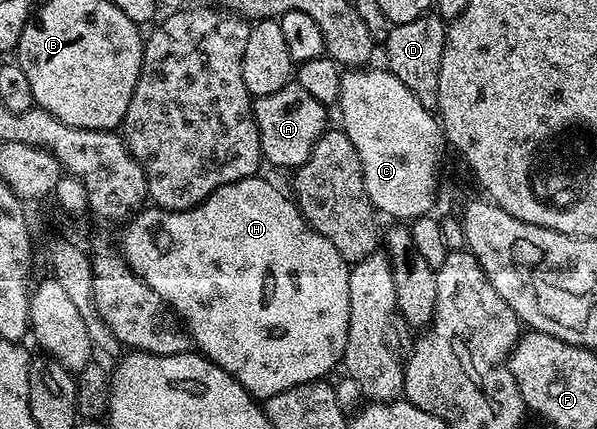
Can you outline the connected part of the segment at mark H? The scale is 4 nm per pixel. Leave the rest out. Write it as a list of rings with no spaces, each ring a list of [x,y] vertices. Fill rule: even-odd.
[[[262,176],[245,178],[222,186],[216,192],[209,194],[199,206],[193,206],[187,210],[143,208],[122,228],[120,253],[122,259],[132,268],[132,272],[136,272],[136,276],[140,276],[140,280],[148,284],[148,288],[152,288],[152,292],[156,292],[156,296],[160,296],[163,303],[181,318],[182,325],[190,333],[191,343],[197,347],[202,357],[210,359],[224,372],[228,372],[228,376],[236,379],[255,400],[265,400],[288,388],[296,388],[300,384],[325,379],[326,373],[337,362],[339,365],[345,359],[348,344],[348,312],[350,311],[348,300],[350,266],[342,259],[340,252],[336,252],[336,248],[332,248],[332,244],[324,240],[324,236],[320,236],[320,232],[313,230],[304,221],[298,210],[298,203],[293,197],[287,191],[285,194],[284,191],[277,190],[272,183],[265,182]]]

